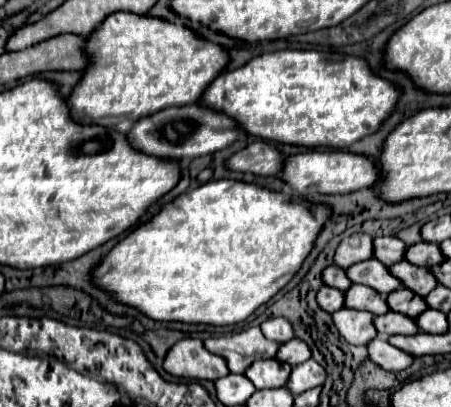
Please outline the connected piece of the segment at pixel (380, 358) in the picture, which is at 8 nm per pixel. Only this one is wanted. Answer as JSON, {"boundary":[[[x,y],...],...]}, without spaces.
{"boundary":[[[381,336],[373,338],[367,344],[367,354],[369,354],[371,362],[375,362],[377,366],[381,366],[383,370],[389,370],[389,372],[399,372],[413,364],[413,356],[409,356],[407,352],[401,352],[399,348],[389,346],[389,342]]]}

